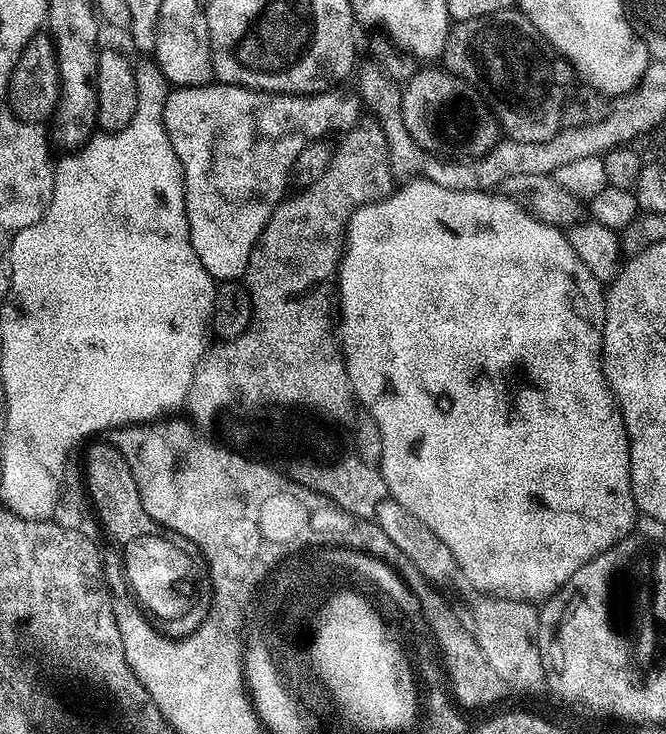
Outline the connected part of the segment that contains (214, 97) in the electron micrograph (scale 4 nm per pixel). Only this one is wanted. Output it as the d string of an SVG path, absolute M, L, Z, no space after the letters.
M213 82L204 85L203 88L178 88L173 87L168 93L166 102L164 103L164 129L170 138L170 146L174 146L174 154L180 163L180 169L184 171L184 209L186 210L186 218L188 219L188 229L190 230L190 242L194 246L194 250L198 254L198 258L202 262L202 266L211 274L213 280L217 282L236 282L243 277L244 271L248 268L248 259L254 250L254 246L258 242L258 238L262 234L262 230L268 225L268 220L272 217L272 212L280 205L280 201L285 199L287 189L290 184L290 173L292 171L292 163L294 158L298 158L298 154L302 154L302 150L306 150L306 146L317 143L312 136L304 136L304 124L300 124L300 120L316 120L316 116L304 116L304 108L320 108L320 100L316 100L312 94L285 94L282 92L262 92L255 88L244 88L240 84L225 84L223 82Z

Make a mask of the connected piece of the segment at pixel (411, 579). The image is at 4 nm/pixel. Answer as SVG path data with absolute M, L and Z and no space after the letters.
M357 518L352 528L356 528L352 536L360 536L360 540L352 540L352 544L359 548L366 548L374 559L388 564L404 581L405 586L417 596L422 614L433 632L449 680L456 686L456 694L463 697L461 702L467 706L494 703L503 692L506 692L506 685L498 678L498 674L494 674L490 662L486 662L478 642L472 637L471 627L465 621L463 624L459 614L448 605L448 600L444 597L447 595L427 580L422 570L418 570L418 566L414 566L414 562L410 562L410 558L406 558L406 554L402 554L398 546L394 546L394 541L386 534L386 530L382 530L382 526L376 524L375 519Z

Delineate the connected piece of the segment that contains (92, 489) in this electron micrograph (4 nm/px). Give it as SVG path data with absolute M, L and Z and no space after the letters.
M107 442L91 444L87 445L89 448L86 448L86 459L83 461L82 468L86 473L87 498L103 531L105 528L114 539L120 540L121 545L129 544L132 540L132 532L143 532L145 536L161 535L162 528L146 512L142 504L139 486L123 454Z

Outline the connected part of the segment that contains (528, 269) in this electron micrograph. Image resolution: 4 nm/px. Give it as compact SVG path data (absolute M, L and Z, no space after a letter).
M412 178L412 179L409 179L409 180L408 180L408 181L407 181L407 183L405 183L405 184L408 184L408 185L406 185L406 186L405 186L405 188L400 188L400 187L397 187L397 188L396 188L396 189L395 189L395 191L393 191L393 193L392 193L392 195L390 195L390 196L387 196L387 197L386 197L386 198L385 198L385 199L384 199L384 200L379 200L379 201L378 201L378 202L374 202L374 203L373 203L373 204L364 204L364 205L362 205L362 207L361 207L361 208L359 208L359 209L358 209L358 211L356 211L356 213L354 213L354 215L352 215L352 216L351 216L351 218L350 218L350 219L349 219L349 220L348 220L348 231L347 231L347 233L346 233L346 235L345 235L345 237L344 237L344 250L343 250L343 253L342 253L342 255L341 255L341 257L340 257L340 270L339 270L339 273L338 273L338 339L339 339L339 342L340 342L340 350L341 350L341 352L343 352L343 354L344 354L344 365L345 365L345 366L346 366L346 370L347 370L347 371L348 371L348 377L349 377L349 378L350 378L350 382L351 382L351 383L352 383L352 392L353 392L353 394L354 394L354 395L355 395L355 396L356 396L356 399L357 399L357 401L359 401L359 403L360 403L360 404L361 404L361 405L362 405L362 408L363 408L363 411L364 411L364 412L365 412L365 413L367 413L367 415L370 415L370 416L372 416L372 417L373 417L373 418L374 418L374 422L378 422L378 430L382 430L382 458L381 458L381 459L380 459L380 462L379 462L379 465L378 465L378 467L379 467L379 469L380 469L380 473L382 473L382 475L383 475L383 476L384 476L384 481L385 481L385 482L386 482L386 486L387 486L387 487L388 487L388 495L389 495L389 497L391 497L391 499L393 499L393 500L395 500L395 501L396 501L396 503L397 503L397 504L400 504L400 505L402 505L402 506L403 506L403 507L404 507L404 509L405 509L405 510L406 510L406 511L408 511L408 512L409 512L409 513L410 513L410 514L414 514L414 518L418 518L418 519L419 519L419 520L421 520L421 522L422 522L422 523L423 523L423 524L425 524L425 525L426 525L426 526L430 526L430 530L434 530L434 534L438 534L438 538L442 538L442 542L446 542L446 546L450 546L450 554L454 554L454 558L455 558L455 559L456 559L456 561L457 561L457 562L458 562L458 566L459 566L459 567L460 567L460 571L461 571L461 573L462 573L462 576L463 576L463 579L464 579L464 580L465 580L465 581L466 581L466 580L467 580L467 579L468 579L468 580L469 580L469 582L470 582L470 583L472 583L472 584L473 584L473 586L474 586L474 587L476 587L476 588L477 588L477 590L478 590L478 591L477 591L477 593L480 593L480 594L487 594L487 595L489 595L489 596L501 596L501 597L502 597L502 598L510 598L510 599L511 599L511 600L526 600L526 601L529 601L529 602L543 602L543 601L545 601L545 600L547 600L547 599L548 599L548 597L550 597L550 596L553 596L553 594L555 594L555 593L556 593L556 591L557 591L557 590L559 590L559 589L560 589L560 587L561 587L561 586L563 586L563 585L564 585L564 584L565 584L565 583L566 583L566 582L567 582L567 581L568 581L568 579L569 579L569 578L570 578L570 577L571 577L571 576L573 576L573 575L574 575L574 574L575 574L575 572L577 572L577 570L579 570L579 569L580 569L580 568L581 568L581 567L582 567L582 566L586 566L586 562L590 562L590 561L591 561L591 560L593 560L593 559L594 559L594 557L595 557L595 556L597 556L597 555L598 555L598 554L602 554L602 553L603 553L603 552L605 552L605 551L606 551L606 550L610 550L610 549L611 549L611 548L613 548L613 547L614 547L614 546L615 546L615 544L617 544L617 543L618 543L618 542L619 542L619 540L623 540L623 539L624 539L624 537L625 537L625 536L627 536L627 535L629 535L629 533L631 533L631 532L632 532L632 531L633 531L633 528L634 528L634 525L635 525L635 523L636 523L636 517L637 517L637 515L638 515L638 509L637 509L637 507L636 507L636 500L635 500L635 498L633 498L633 497L632 497L632 475L631 475L631 474L630 474L630 446L629 446L629 445L628 445L628 431L627 431L627 430L626 430L626 426L625 426L625 425L624 425L624 416L623 416L623 415L622 415L622 413L621 413L621 412L620 412L620 406L619 406L619 404L617 404L617 402L616 402L616 397L615 397L615 396L613 396L613 394L612 394L612 388L611 388L611 387L610 387L610 385L609 385L609 384L608 384L608 380L607 380L607 379L606 379L606 378L605 378L605 377L604 377L604 362L603 362L603 359L602 359L602 353L603 353L603 350L604 350L604 319L605 319L605 318L606 318L606 310L605 310L605 309L604 309L604 306L605 306L605 303L606 303L606 292L605 292L605 289L604 289L604 288L603 288L603 287L602 287L602 284L601 284L601 281L599 281L599 280L596 280L596 279L595 279L595 278L594 278L594 274L590 274L590 270L586 270L586 266L582 266L582 258L578 258L578 254L574 254L574 250L573 250L573 249L572 249L572 247L571 247L571 246L570 246L570 242L569 242L569 241L568 241L568 238L567 238L567 235L565 235L565 233L564 233L564 232L563 232L563 231L561 231L561 229L559 229L559 228L555 228L555 227L554 227L554 226L550 226L550 225L549 225L549 224L547 224L547 223L546 223L546 222L542 222L542 221L541 221L541 220L540 220L540 219L538 219L538 218L537 218L537 217L536 217L536 216L533 216L533 215L532 215L532 213L531 213L531 212L530 212L530 211L529 211L529 210L528 210L528 209L527 209L527 208L524 208L524 207L523 207L523 205L521 205L521 204L520 204L520 203L519 203L519 201L517 201L517 200L514 200L514 199L512 199L512 197L510 197L510 196L506 196L506 195L503 195L503 194L497 194L497 193L496 193L496 192L495 192L495 191L492 191L492 190L489 190L489 191L487 191L487 192L463 192L463 191L462 191L462 190L450 190L450 189L449 189L449 188L447 188L447 187L446 187L446 186L438 186L438 185L437 185L437 184L435 184L435 183L434 183L434 182L430 182L430 181L429 181L429 180L425 180L425 179L423 179L423 178Z

